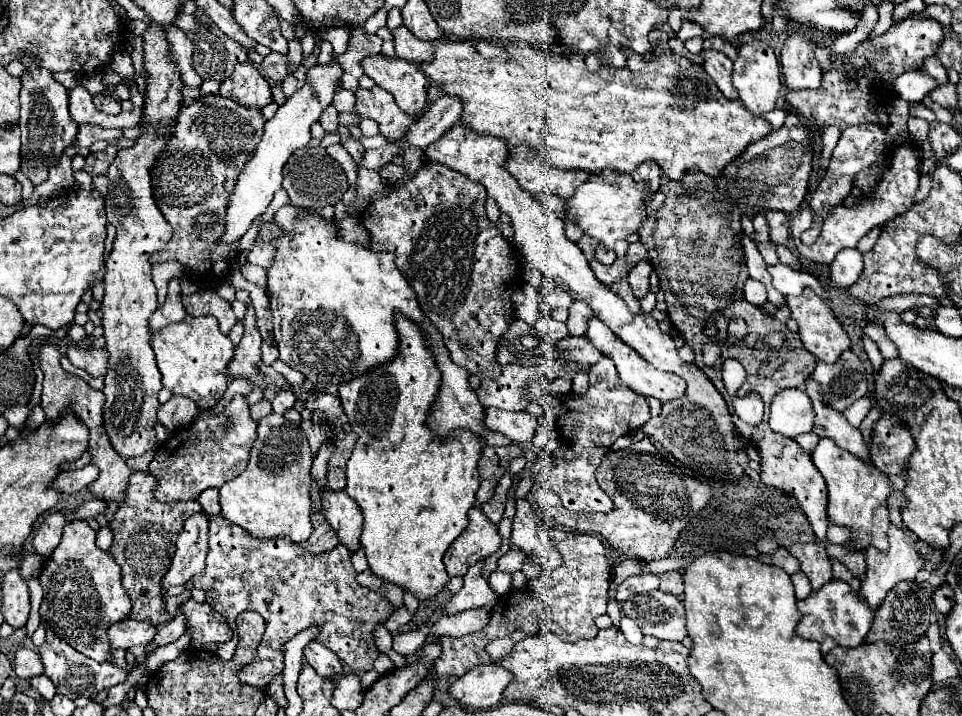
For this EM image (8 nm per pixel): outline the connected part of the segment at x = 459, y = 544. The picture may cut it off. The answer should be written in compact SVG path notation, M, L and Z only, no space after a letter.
M470 508L470 522L466 530L450 544L444 556L444 566L448 576L464 576L466 570L494 554L500 548L500 534L480 508Z

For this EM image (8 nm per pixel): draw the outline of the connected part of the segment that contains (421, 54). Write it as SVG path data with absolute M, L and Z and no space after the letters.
M398 26L396 30L392 30L392 36L394 36L394 46L396 46L398 58L404 58L414 64L430 62L430 58L434 54L432 52L434 46L430 42L414 38L414 34L410 34L410 30L406 26Z

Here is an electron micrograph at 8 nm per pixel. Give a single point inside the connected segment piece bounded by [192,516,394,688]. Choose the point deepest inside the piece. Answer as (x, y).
(292, 589)

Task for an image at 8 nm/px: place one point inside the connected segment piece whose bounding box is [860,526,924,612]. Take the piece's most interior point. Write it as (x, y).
(901, 563)

